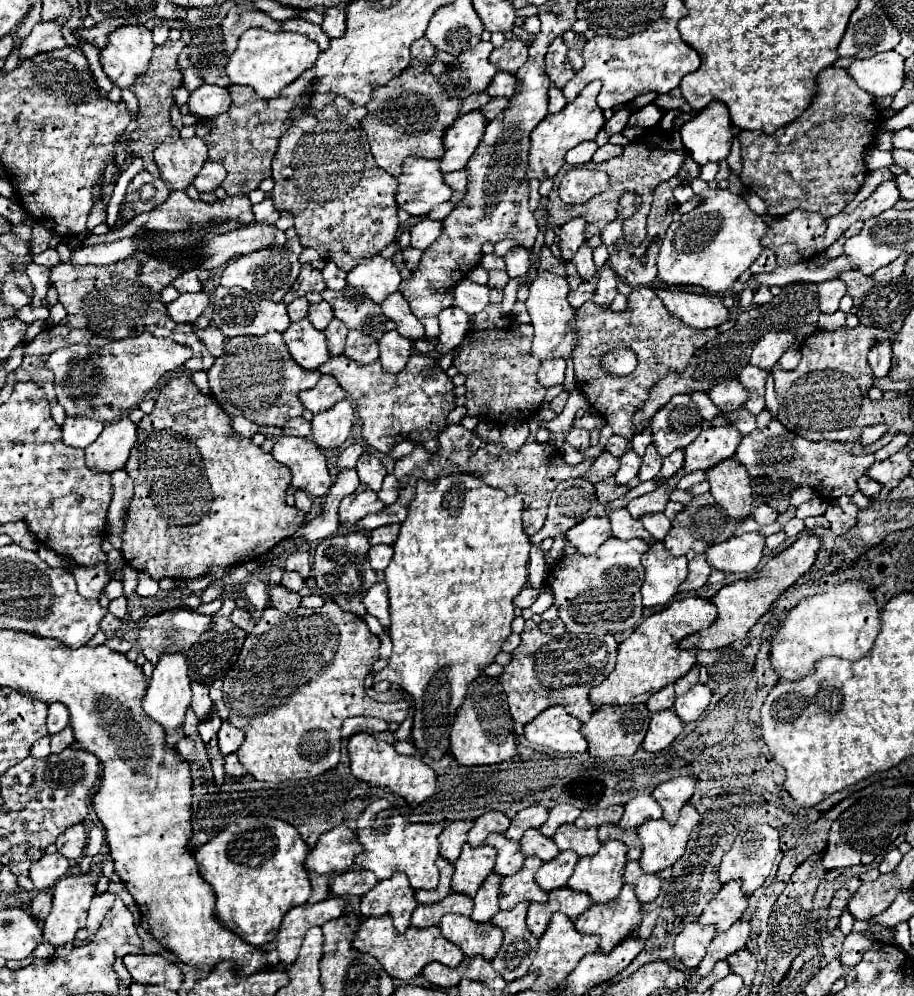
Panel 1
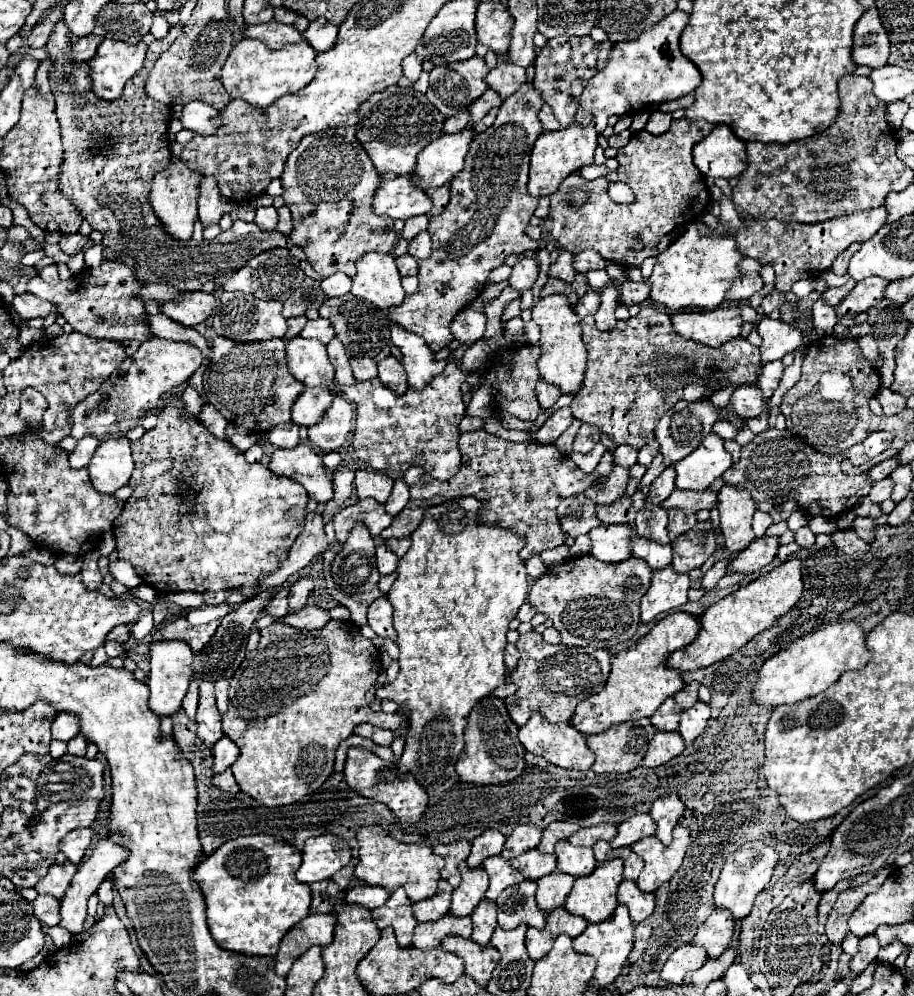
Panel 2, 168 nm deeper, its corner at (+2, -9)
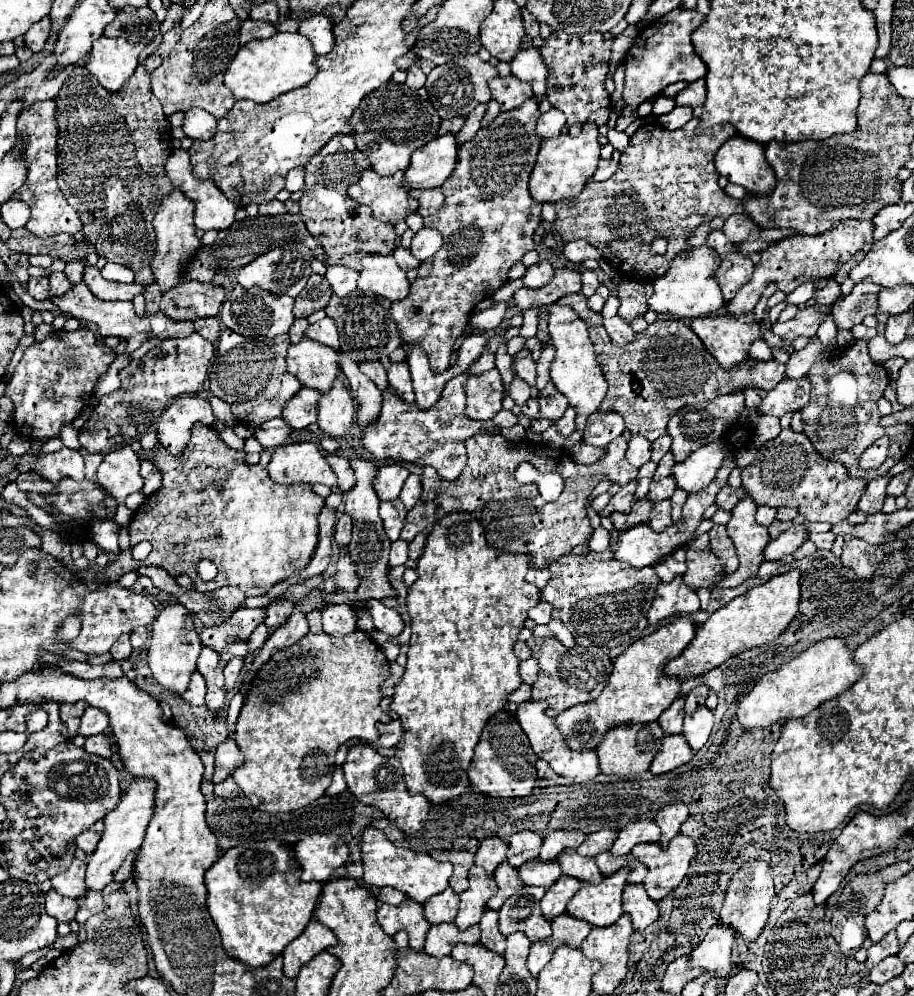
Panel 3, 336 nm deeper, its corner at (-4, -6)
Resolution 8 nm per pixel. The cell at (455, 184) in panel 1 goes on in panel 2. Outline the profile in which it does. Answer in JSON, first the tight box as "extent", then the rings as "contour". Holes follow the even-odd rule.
{"extent":[426,185,450,217],"contour":[[[442,185],[442,187],[436,187],[436,189],[426,191],[426,195],[428,195],[428,197],[432,199],[432,203],[434,203],[434,207],[426,213],[428,217],[432,217],[432,215],[442,213],[444,207],[448,205],[448,201],[450,201],[450,187],[448,187],[448,185]]]}

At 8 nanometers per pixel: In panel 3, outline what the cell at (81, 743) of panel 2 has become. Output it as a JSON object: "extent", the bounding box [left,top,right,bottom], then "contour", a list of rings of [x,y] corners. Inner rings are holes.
{"extent":[84,734,110,758],"contour":[[[96,734],[96,736],[88,736],[86,742],[84,742],[84,748],[86,752],[92,752],[92,754],[98,754],[102,758],[110,758],[110,740],[104,736],[104,734]]]}

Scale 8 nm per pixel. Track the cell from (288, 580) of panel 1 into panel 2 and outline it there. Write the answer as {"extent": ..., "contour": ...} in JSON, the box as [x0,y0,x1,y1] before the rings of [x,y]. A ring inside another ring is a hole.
{"extent":[266,587,288,619],"contour":[[[282,587],[278,593],[276,593],[276,597],[266,605],[266,613],[268,615],[272,615],[274,619],[282,619],[284,615],[286,615],[286,611],[288,611],[288,587]]]}

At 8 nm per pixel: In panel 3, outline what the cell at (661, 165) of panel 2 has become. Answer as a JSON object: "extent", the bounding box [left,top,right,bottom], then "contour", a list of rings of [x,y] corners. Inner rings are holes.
{"extent":[554,118,744,278],"contour":[[[692,118],[674,132],[660,128],[656,122],[646,122],[638,128],[628,148],[622,150],[620,168],[610,180],[588,180],[576,198],[556,202],[558,218],[554,228],[562,242],[584,238],[600,250],[618,274],[628,278],[656,278],[668,270],[668,260],[672,260],[676,252],[690,248],[684,240],[696,226],[716,216],[726,220],[732,214],[744,212],[740,200],[730,198],[718,186],[718,174],[712,164],[716,148],[720,148],[728,136],[734,136],[736,130],[732,124],[718,124],[696,134],[696,124],[698,120]],[[656,236],[668,240],[664,256],[650,252],[650,242]],[[616,240],[640,240],[644,242],[644,254],[606,254],[606,244]]]}

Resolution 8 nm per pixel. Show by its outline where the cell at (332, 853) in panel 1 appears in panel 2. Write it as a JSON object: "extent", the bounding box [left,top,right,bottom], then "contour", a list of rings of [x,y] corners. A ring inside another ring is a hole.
{"extent":[296,833,352,885],"contour":[[[332,833],[312,837],[302,849],[302,865],[296,871],[296,879],[310,885],[324,881],[340,871],[352,859],[352,849],[348,843]]]}

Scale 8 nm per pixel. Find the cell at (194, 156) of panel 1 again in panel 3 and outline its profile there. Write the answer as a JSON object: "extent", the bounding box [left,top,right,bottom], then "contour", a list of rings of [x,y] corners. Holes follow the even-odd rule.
{"extent":[152,188,202,292],"contour":[[[174,188],[170,194],[166,194],[160,202],[160,208],[154,216],[154,230],[156,230],[156,248],[158,254],[152,262],[152,270],[156,276],[158,286],[162,288],[162,292],[166,292],[168,288],[174,288],[174,284],[182,282],[180,272],[184,268],[184,260],[188,260],[188,254],[196,252],[202,242],[200,238],[196,238],[196,226],[194,226],[194,200],[186,198],[186,194],[180,188]]]}

